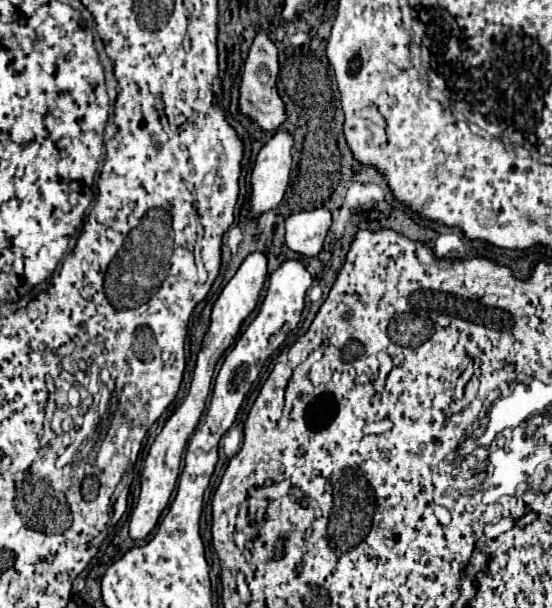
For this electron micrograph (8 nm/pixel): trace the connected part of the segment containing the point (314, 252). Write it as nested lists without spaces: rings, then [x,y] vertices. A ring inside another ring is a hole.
[[[324,208],[298,212],[286,220],[286,244],[302,256],[318,256],[330,228],[330,212]]]

